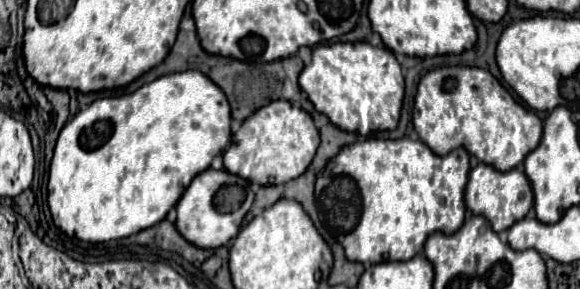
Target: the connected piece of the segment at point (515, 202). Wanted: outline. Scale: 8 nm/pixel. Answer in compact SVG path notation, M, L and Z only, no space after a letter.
M479 163L469 173L469 183L465 189L465 203L467 203L469 211L489 219L493 231L501 233L501 231L509 229L511 223L523 219L533 209L533 189L531 189L527 175L519 169L511 169L511 171L503 173L491 165Z

